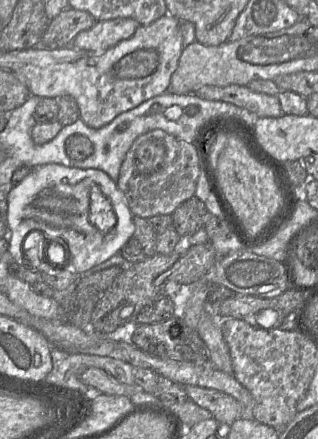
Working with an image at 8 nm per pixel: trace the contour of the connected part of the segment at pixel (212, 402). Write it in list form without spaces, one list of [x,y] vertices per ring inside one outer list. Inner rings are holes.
[[[184,385],[189,399],[207,409],[220,422],[232,423],[243,417],[241,404],[232,396],[216,389]]]

